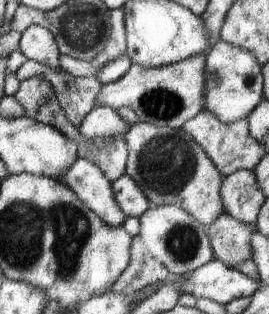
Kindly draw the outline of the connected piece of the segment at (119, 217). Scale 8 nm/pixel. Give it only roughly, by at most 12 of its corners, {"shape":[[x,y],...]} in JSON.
{"shape":[[78,158],[56,180],[104,223],[126,217],[96,164]]}

